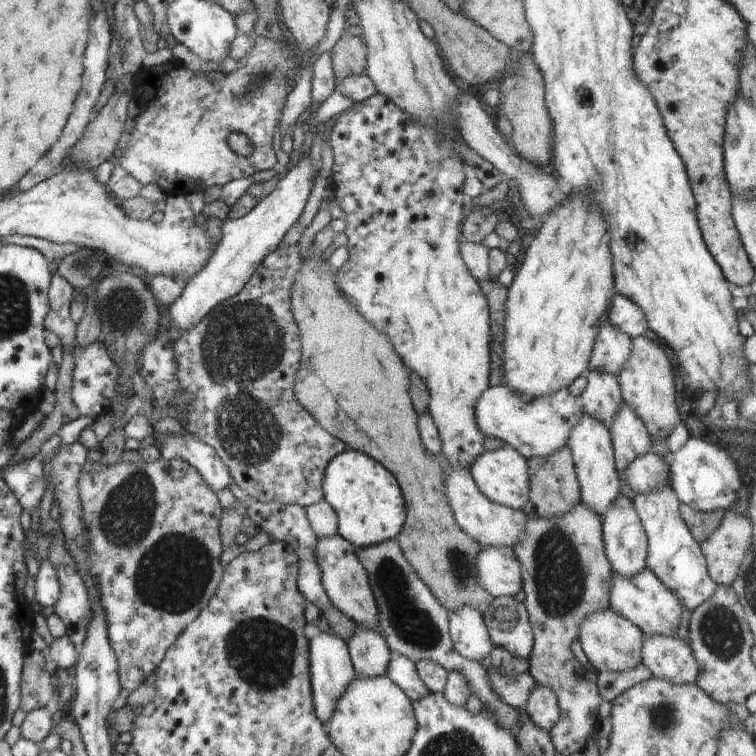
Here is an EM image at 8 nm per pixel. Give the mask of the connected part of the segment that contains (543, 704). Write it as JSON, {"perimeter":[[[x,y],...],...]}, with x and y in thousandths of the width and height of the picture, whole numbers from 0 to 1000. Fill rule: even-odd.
{"perimeter":[[[709,906],[702,914],[693,940],[701,947],[708,960],[725,971],[741,948],[737,921],[726,909],[718,906]]]}

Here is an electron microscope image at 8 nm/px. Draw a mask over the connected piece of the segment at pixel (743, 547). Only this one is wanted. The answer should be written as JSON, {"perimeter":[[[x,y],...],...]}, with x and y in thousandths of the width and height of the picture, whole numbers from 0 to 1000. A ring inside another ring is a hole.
{"perimeter":[[[960,676],[952,697],[925,718],[937,758],[948,775],[967,776],[971,771],[995,709],[991,685]]]}

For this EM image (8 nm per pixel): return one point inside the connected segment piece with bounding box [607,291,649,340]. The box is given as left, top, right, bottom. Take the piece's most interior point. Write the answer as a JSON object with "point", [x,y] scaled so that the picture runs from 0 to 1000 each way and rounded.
{"point":[827,417]}

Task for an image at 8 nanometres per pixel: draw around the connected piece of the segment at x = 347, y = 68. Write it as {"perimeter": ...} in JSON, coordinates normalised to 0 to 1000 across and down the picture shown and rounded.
{"perimeter":[[[455,44],[439,63],[438,85],[444,107],[464,99],[480,99],[485,87],[485,67],[478,50]]]}

